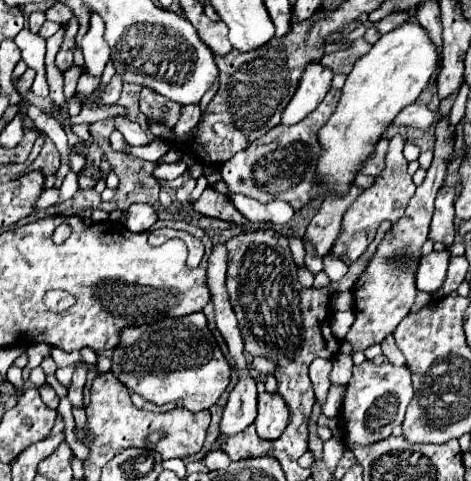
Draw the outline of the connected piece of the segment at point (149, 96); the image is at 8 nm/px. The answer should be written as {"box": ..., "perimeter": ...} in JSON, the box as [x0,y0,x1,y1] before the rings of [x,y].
{"box":[139,87,181,127],"perimeter":[[[149,87],[141,89],[141,101],[139,101],[139,109],[147,119],[155,119],[159,123],[167,123],[167,127],[175,127],[177,119],[179,119],[179,111],[181,105],[175,101],[169,101],[167,97],[155,93]]]}

